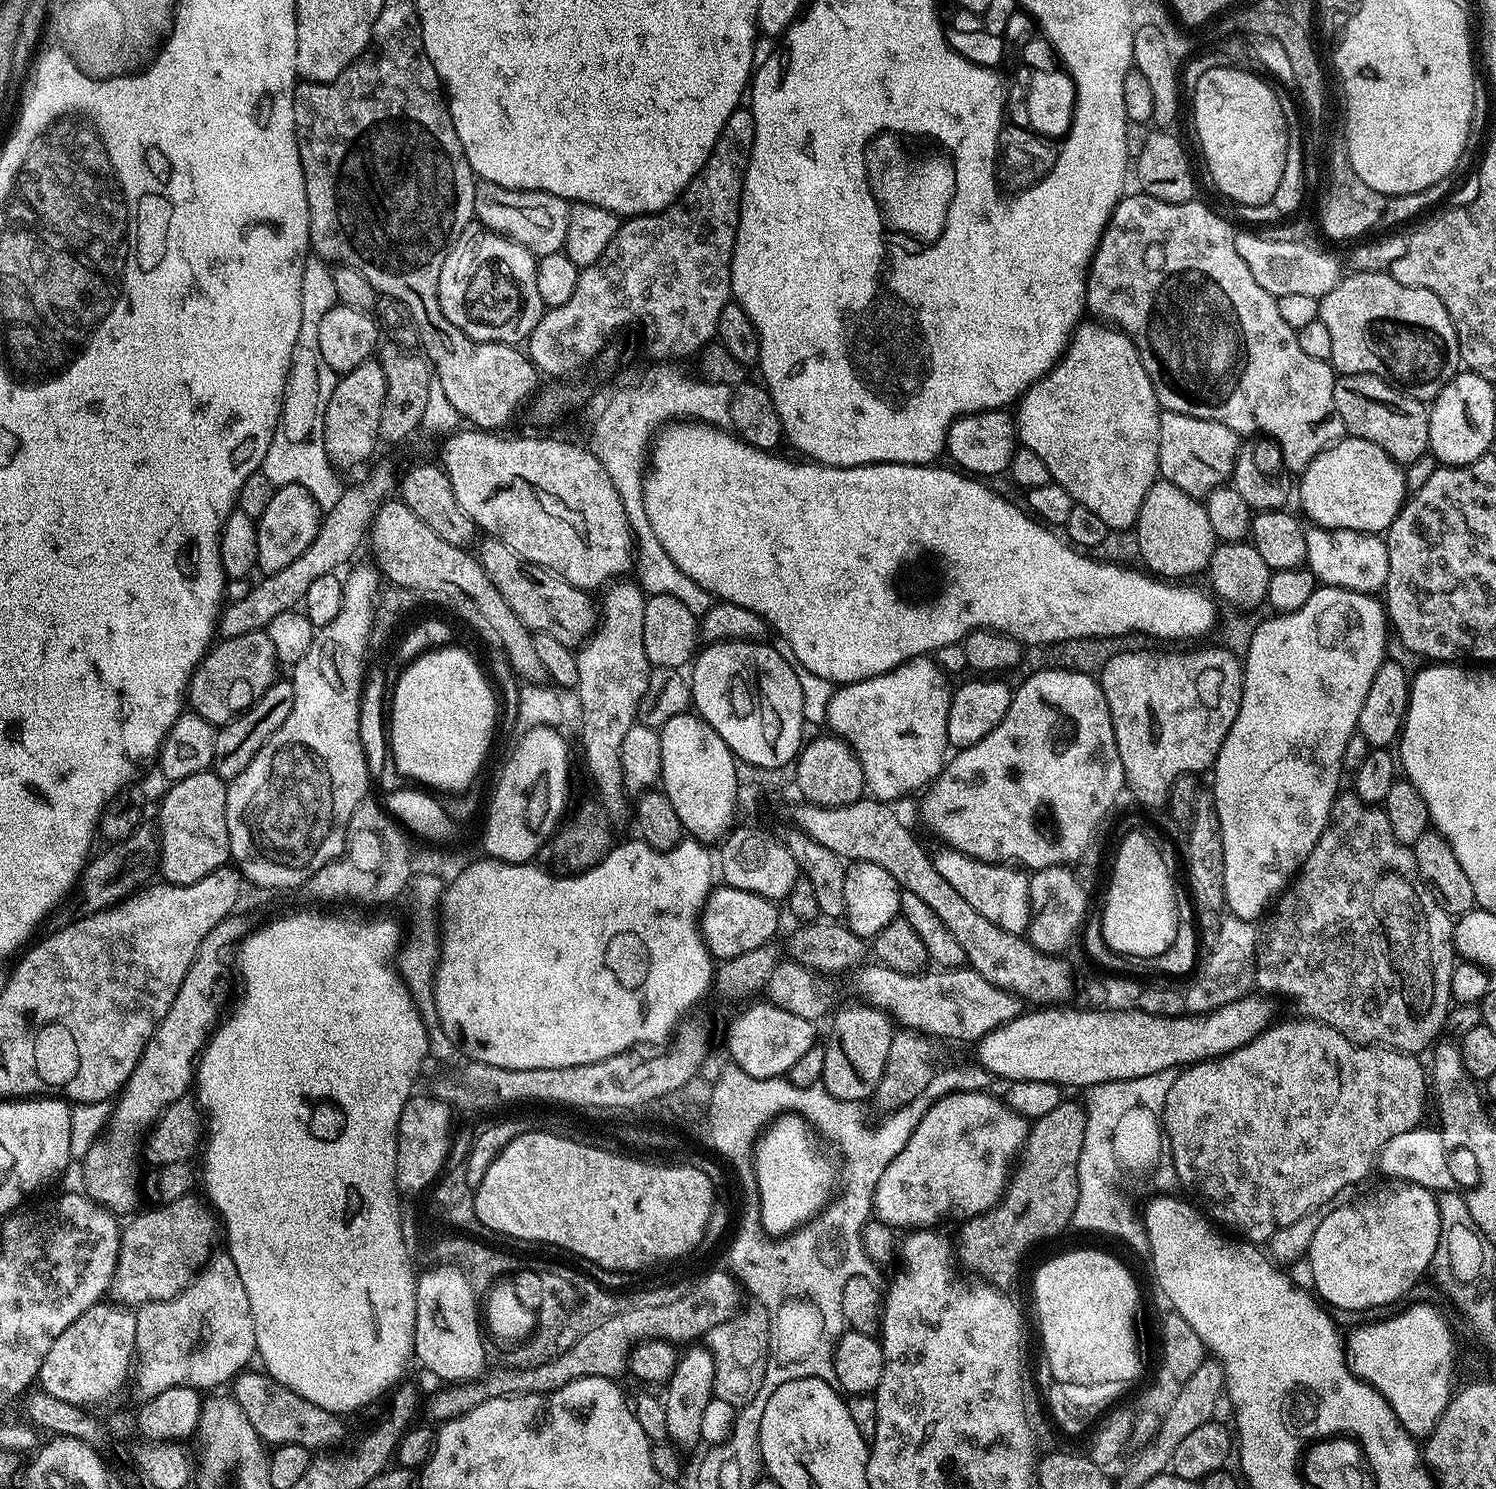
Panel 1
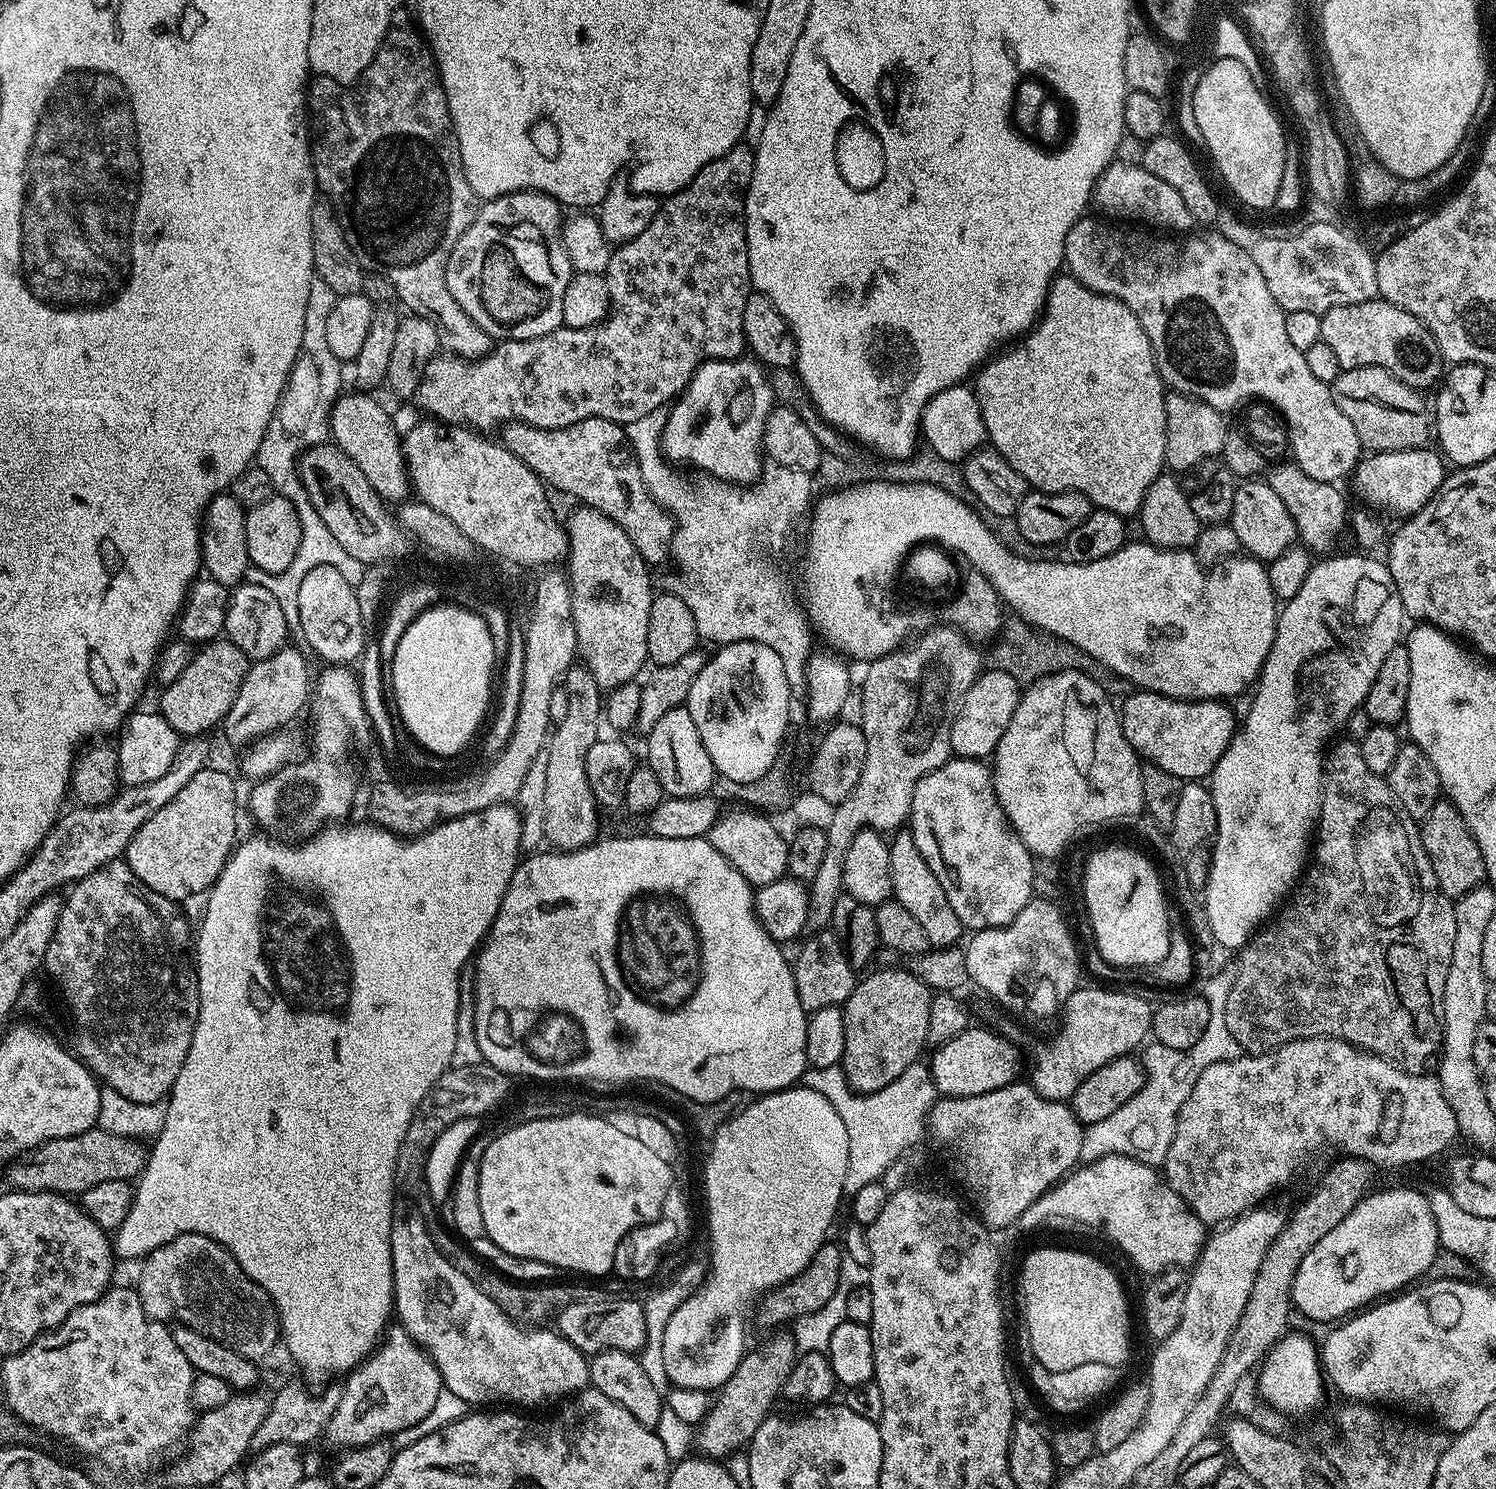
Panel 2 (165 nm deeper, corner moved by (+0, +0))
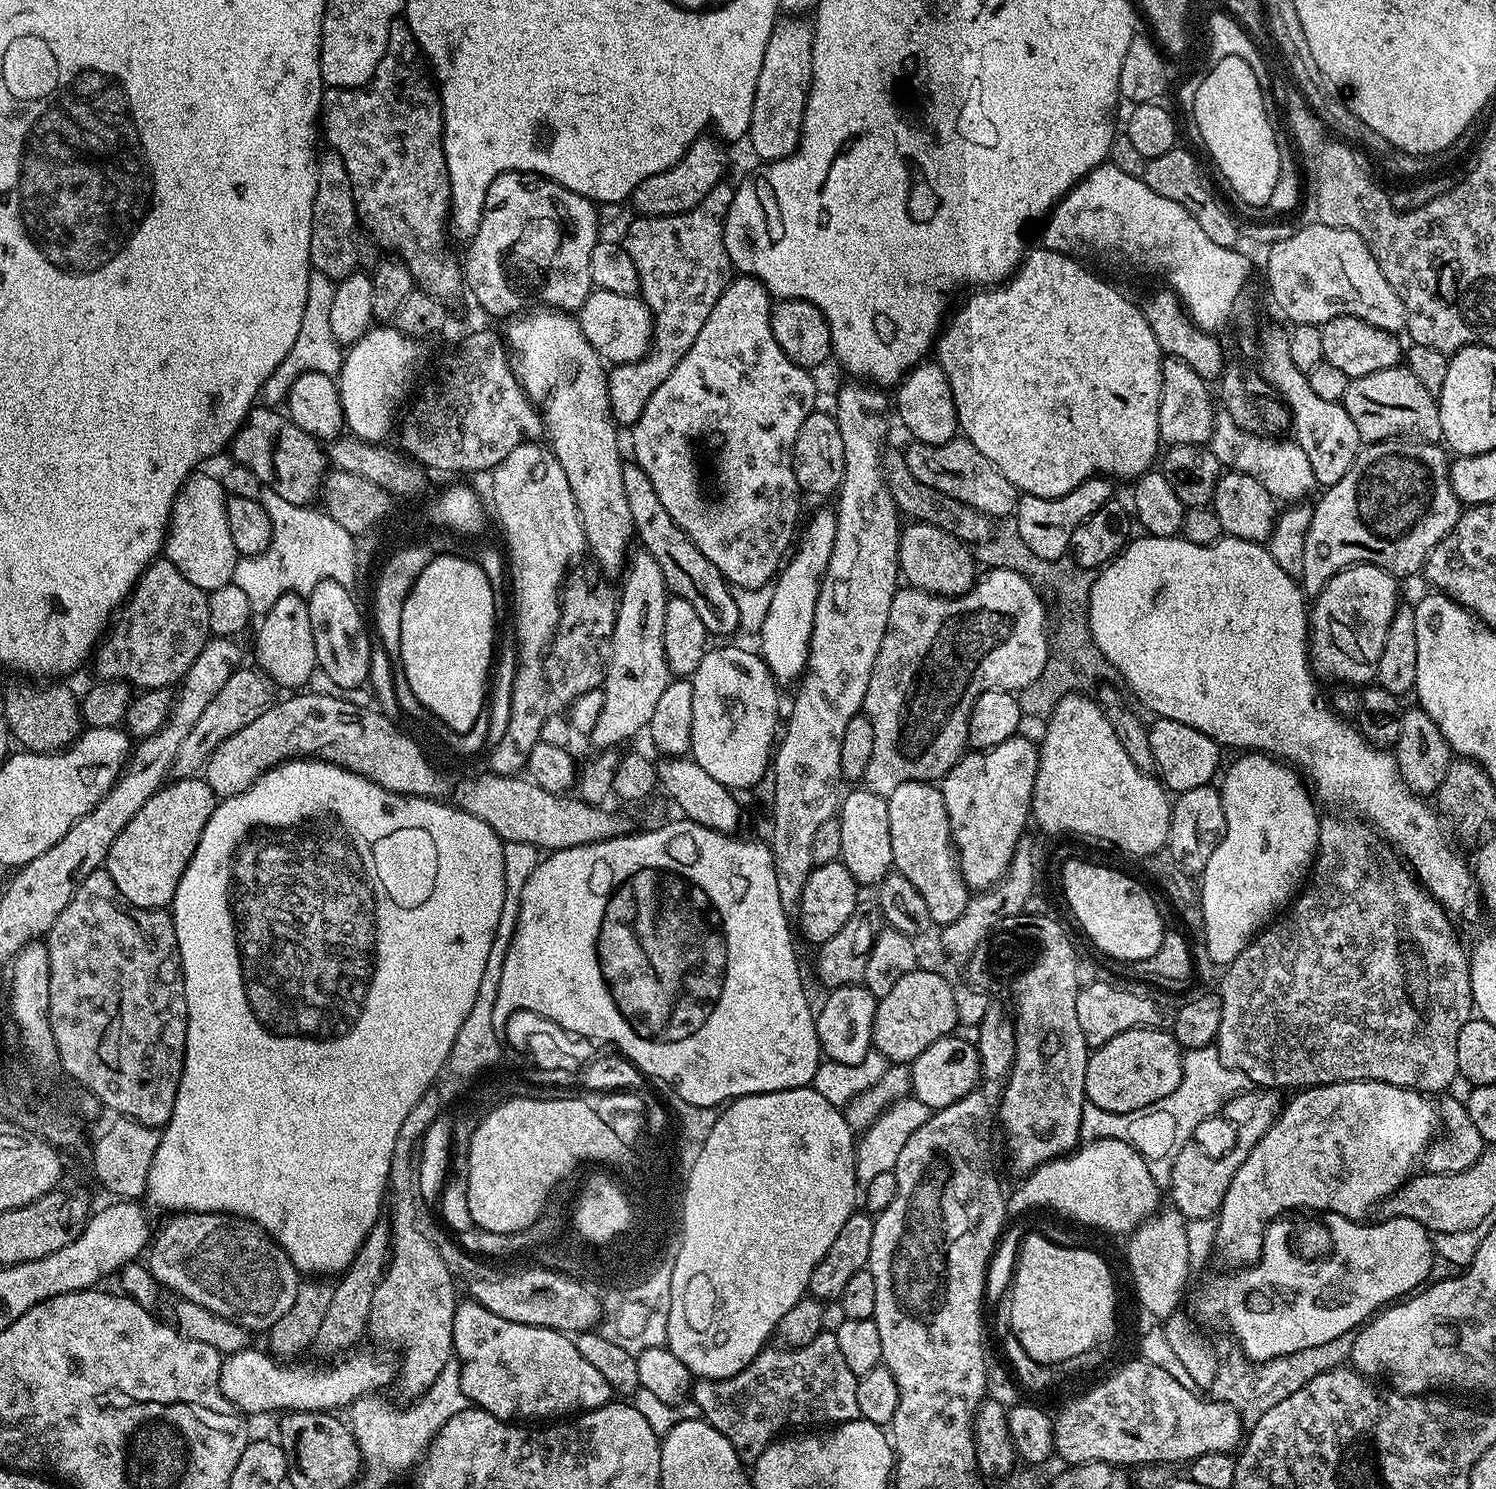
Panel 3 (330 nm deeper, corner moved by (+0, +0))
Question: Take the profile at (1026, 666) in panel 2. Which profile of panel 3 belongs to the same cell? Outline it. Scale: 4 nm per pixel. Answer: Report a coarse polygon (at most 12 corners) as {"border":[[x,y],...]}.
{"border":[[1015,534],[975,545],[985,569],[1054,588],[1042,674],[1019,689],[1025,717],[1114,676],[1090,630],[1094,576],[1071,558],[1038,558]]}

